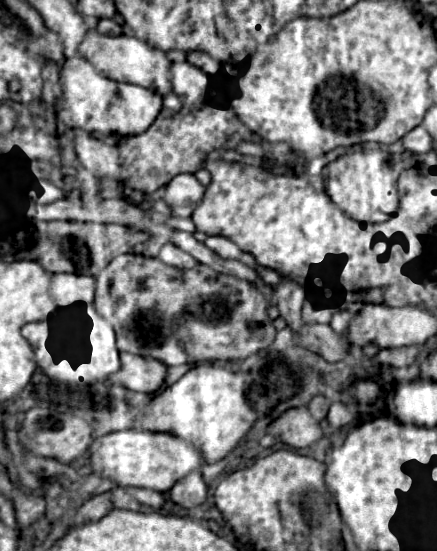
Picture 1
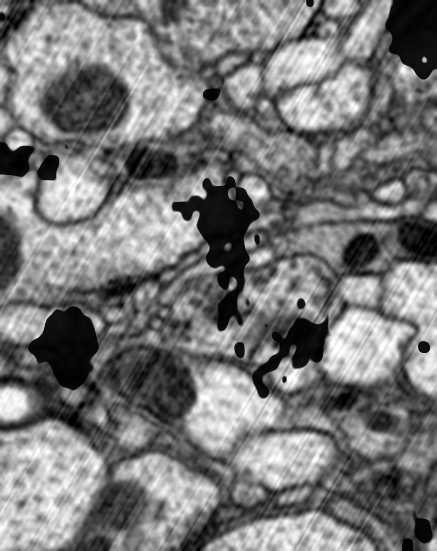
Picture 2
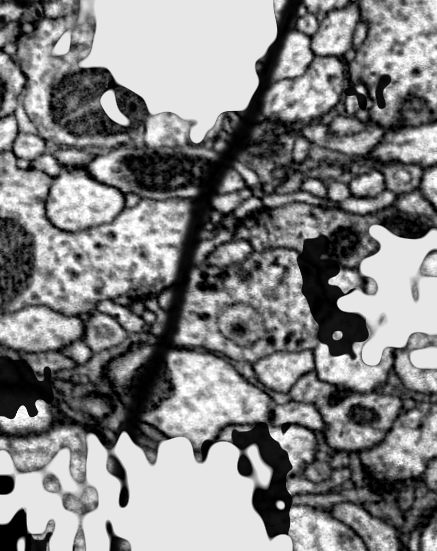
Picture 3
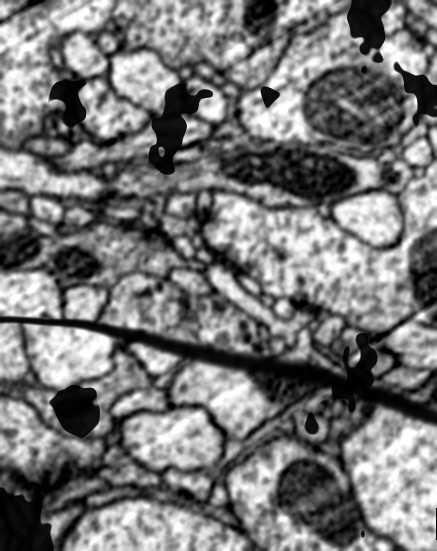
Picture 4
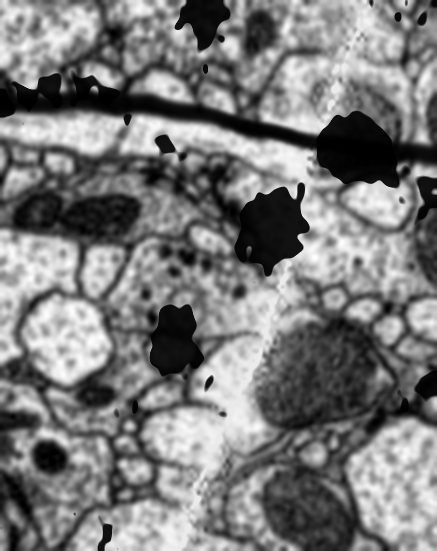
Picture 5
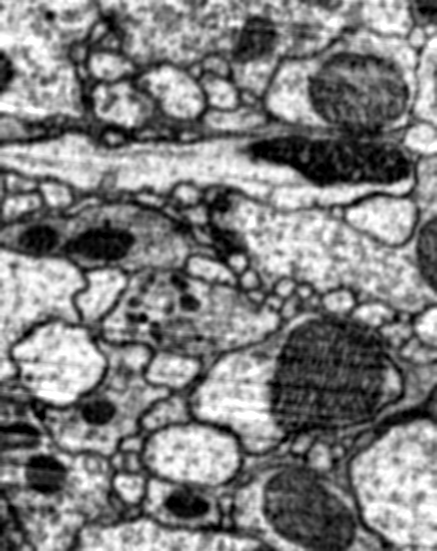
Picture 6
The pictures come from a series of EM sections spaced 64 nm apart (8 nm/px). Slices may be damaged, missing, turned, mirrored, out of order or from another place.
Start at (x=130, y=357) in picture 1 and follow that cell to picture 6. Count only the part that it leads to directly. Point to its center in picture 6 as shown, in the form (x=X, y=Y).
(x=176, y=371)

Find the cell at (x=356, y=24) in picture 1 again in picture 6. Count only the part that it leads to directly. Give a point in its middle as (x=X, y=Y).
(x=364, y=83)

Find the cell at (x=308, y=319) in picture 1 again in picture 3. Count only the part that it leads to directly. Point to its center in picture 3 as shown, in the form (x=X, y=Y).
(x=133, y=323)

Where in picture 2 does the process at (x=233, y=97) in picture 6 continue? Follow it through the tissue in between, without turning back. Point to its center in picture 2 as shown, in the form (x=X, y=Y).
(x=243, y=86)

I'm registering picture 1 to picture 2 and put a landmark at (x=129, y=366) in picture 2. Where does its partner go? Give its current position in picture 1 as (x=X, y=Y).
(x=307, y=366)

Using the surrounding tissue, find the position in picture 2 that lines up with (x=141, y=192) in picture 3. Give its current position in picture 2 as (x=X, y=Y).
(x=121, y=184)

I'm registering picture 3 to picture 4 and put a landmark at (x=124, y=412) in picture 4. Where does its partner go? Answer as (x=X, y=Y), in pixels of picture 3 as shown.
(x=305, y=423)

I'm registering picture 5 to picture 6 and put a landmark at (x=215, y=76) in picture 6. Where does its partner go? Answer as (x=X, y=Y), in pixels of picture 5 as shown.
(x=216, y=85)

